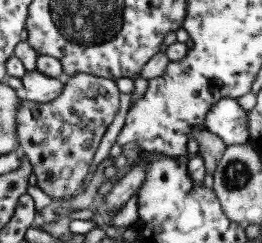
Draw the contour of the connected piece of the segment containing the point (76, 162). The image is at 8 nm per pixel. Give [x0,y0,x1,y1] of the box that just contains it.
[17,72,120,210]

